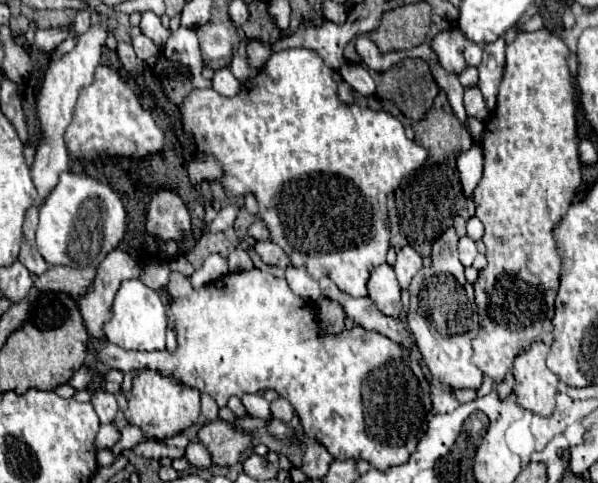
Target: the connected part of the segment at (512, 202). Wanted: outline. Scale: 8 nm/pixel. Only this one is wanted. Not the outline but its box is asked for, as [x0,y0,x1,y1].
[473,30,581,384]

